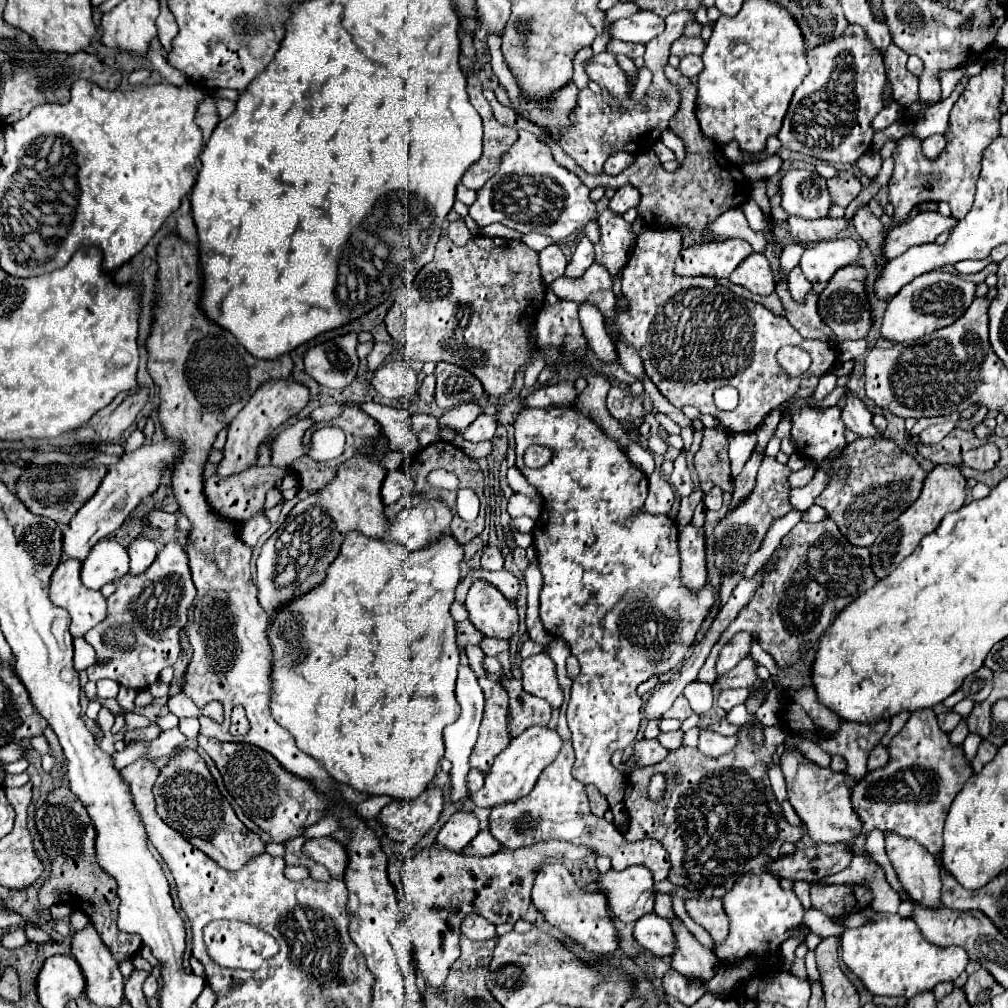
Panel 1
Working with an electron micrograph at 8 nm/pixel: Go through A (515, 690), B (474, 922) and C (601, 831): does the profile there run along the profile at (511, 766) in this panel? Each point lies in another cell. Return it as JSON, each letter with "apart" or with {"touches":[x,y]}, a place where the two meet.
{"A":{"touches":[528,728]},"B":"apart","C":{"touches":[539,775]}}

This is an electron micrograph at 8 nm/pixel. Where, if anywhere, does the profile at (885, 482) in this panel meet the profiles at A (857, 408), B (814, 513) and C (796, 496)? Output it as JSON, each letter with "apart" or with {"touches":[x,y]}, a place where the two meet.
{"A":{"touches":[872,437]},"B":{"touches":[822,507]},"C":{"touches":[827,483]}}

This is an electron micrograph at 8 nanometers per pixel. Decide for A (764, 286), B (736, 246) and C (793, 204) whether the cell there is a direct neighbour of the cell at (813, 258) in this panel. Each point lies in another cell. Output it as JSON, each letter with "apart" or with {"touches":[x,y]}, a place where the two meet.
{"A":"apart","B":"apart","C":"apart"}

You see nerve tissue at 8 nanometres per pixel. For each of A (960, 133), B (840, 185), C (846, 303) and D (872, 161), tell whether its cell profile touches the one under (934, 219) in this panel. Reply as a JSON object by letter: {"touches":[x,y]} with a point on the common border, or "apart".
{"A":{"touches":[901,223]},"B":"apart","C":"apart","D":"apart"}

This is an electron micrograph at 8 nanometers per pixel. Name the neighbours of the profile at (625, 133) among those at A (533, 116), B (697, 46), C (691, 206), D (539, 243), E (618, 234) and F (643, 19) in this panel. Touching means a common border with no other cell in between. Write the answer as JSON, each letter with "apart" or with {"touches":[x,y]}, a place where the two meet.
{"A":{"touches":[569,116]},"B":{"touches":[672,43]},"C":{"touches":[679,93]},"D":"apart","E":"apart","F":{"touches":[658,34]}}

